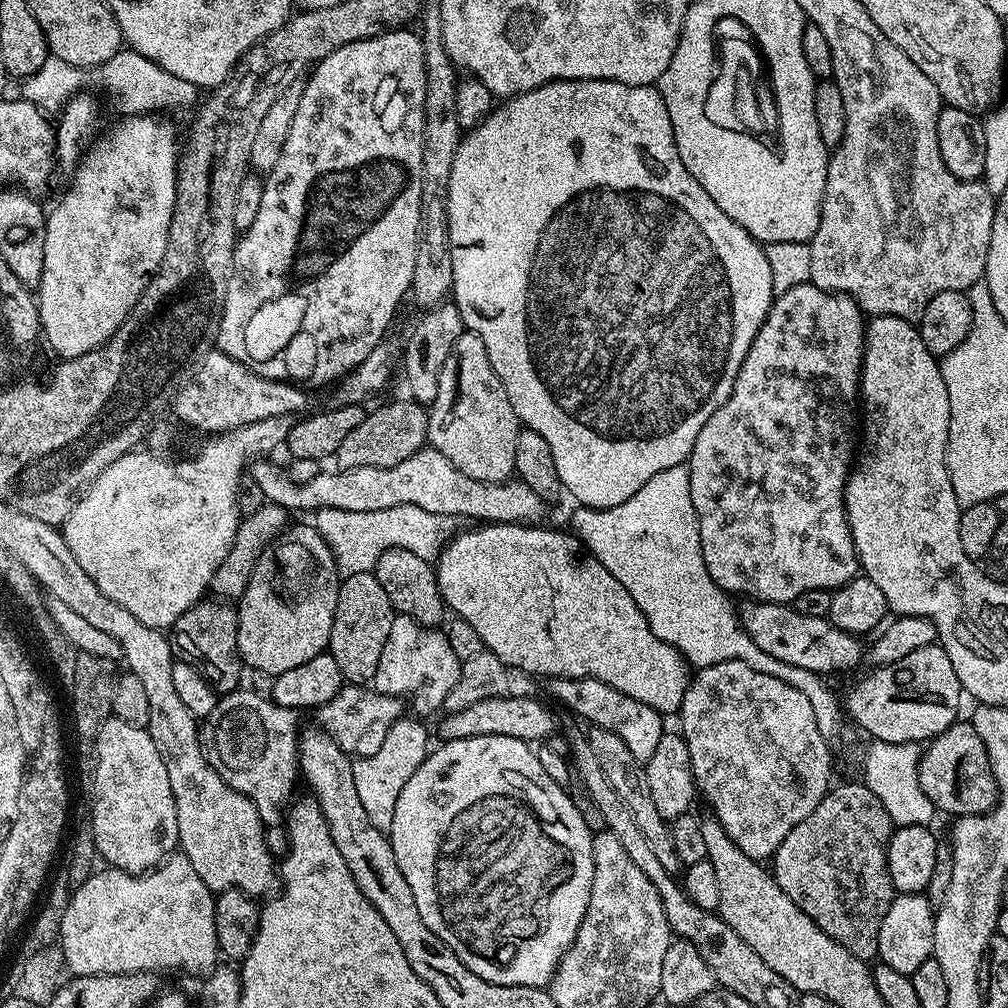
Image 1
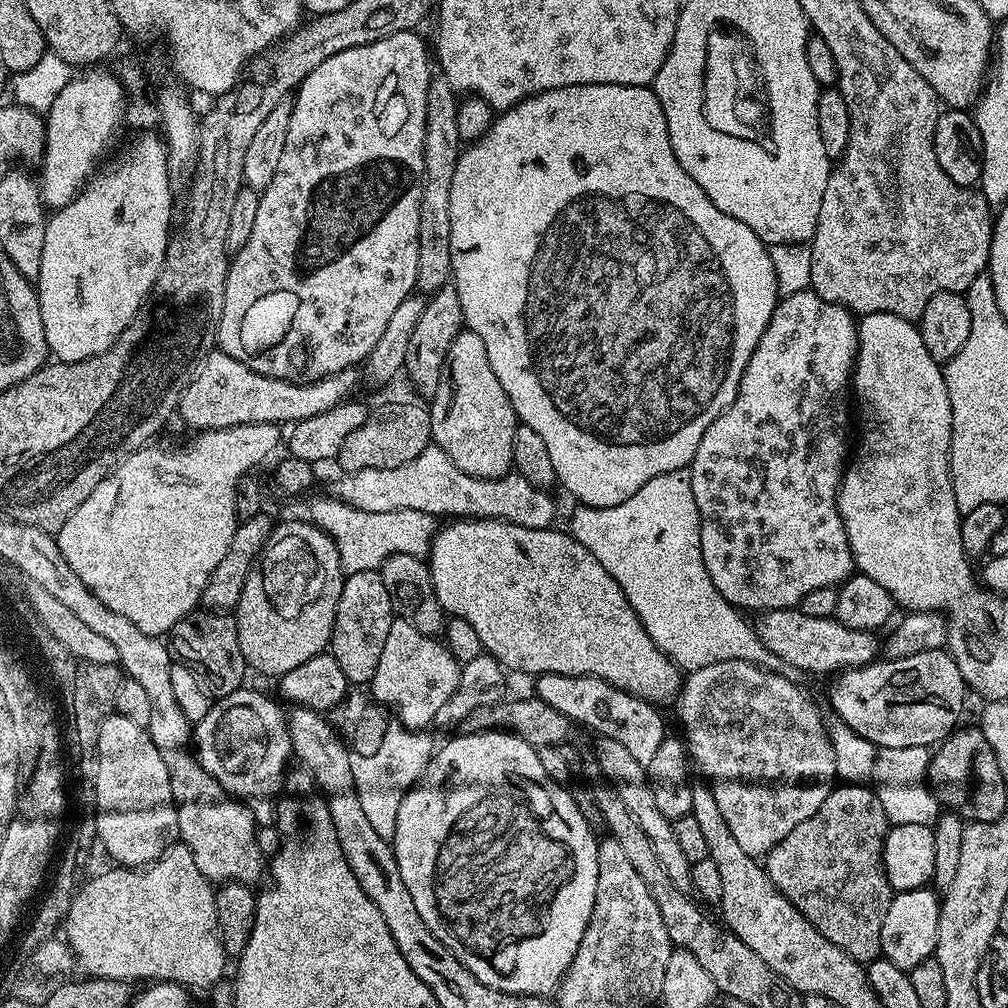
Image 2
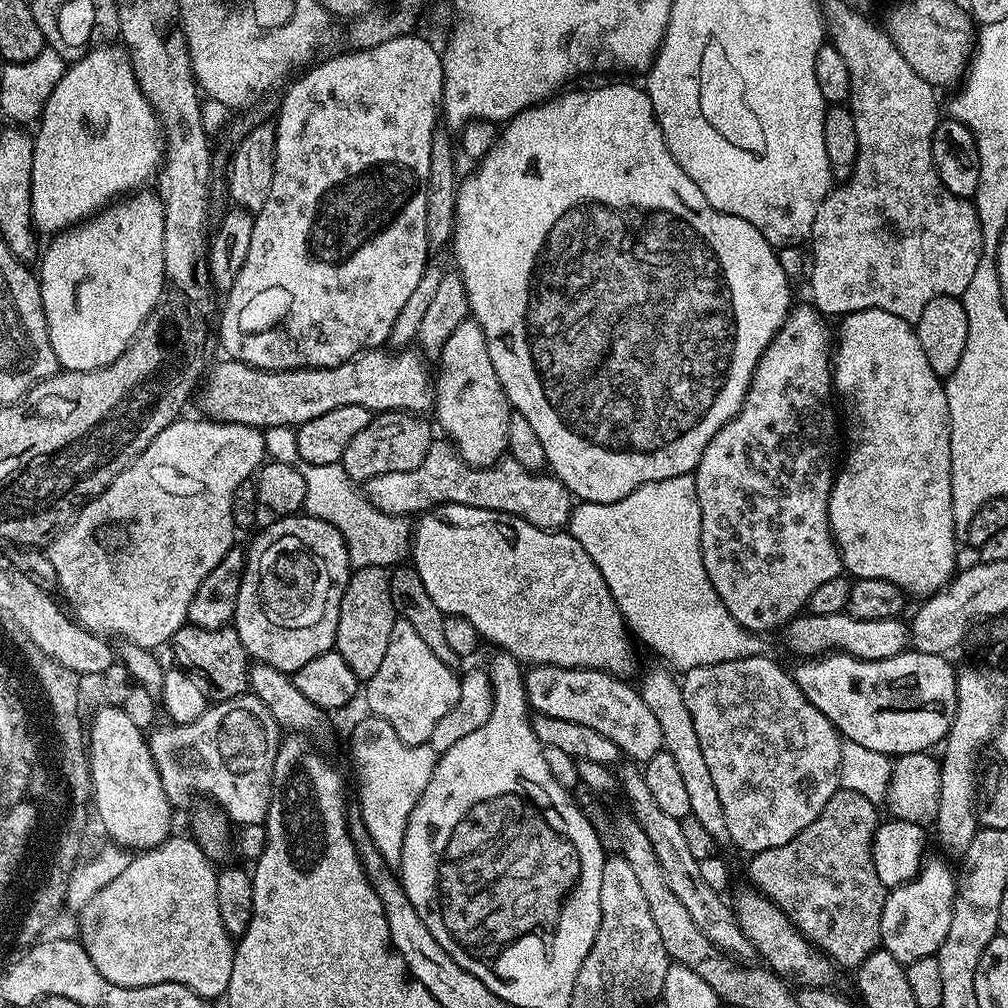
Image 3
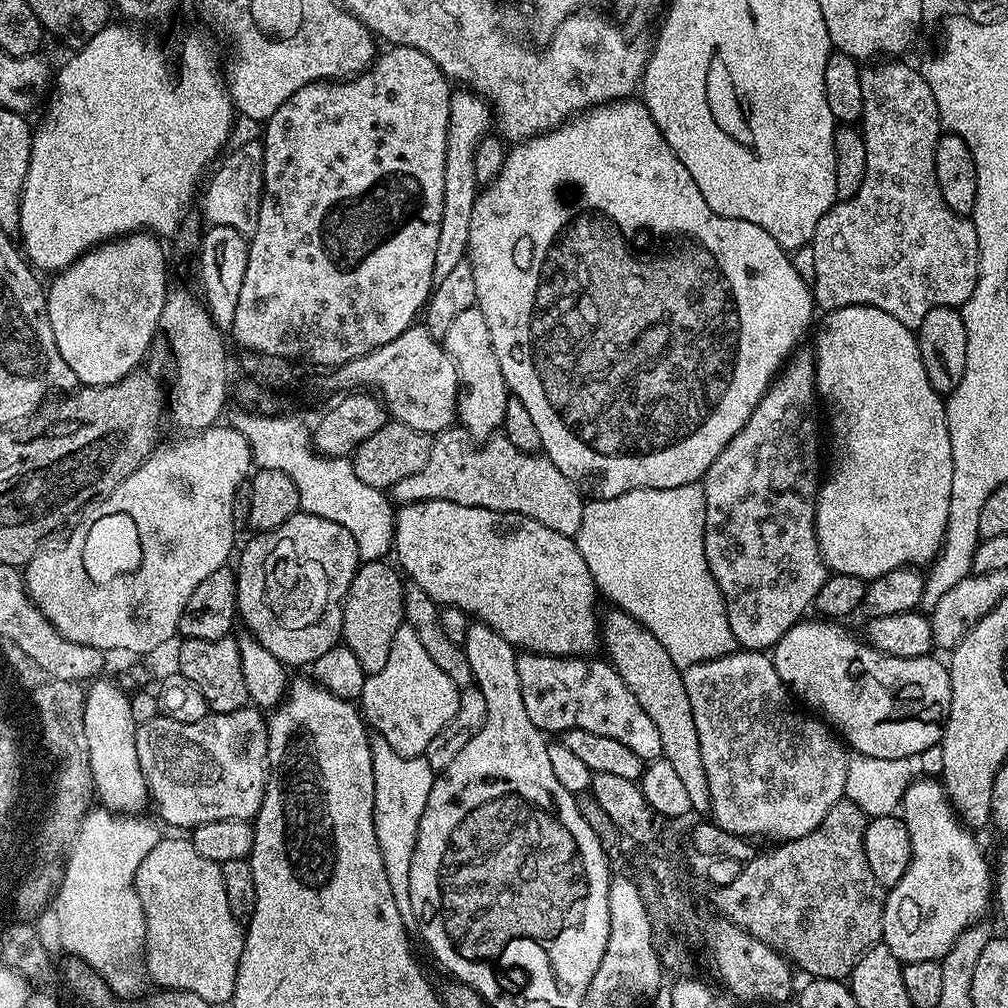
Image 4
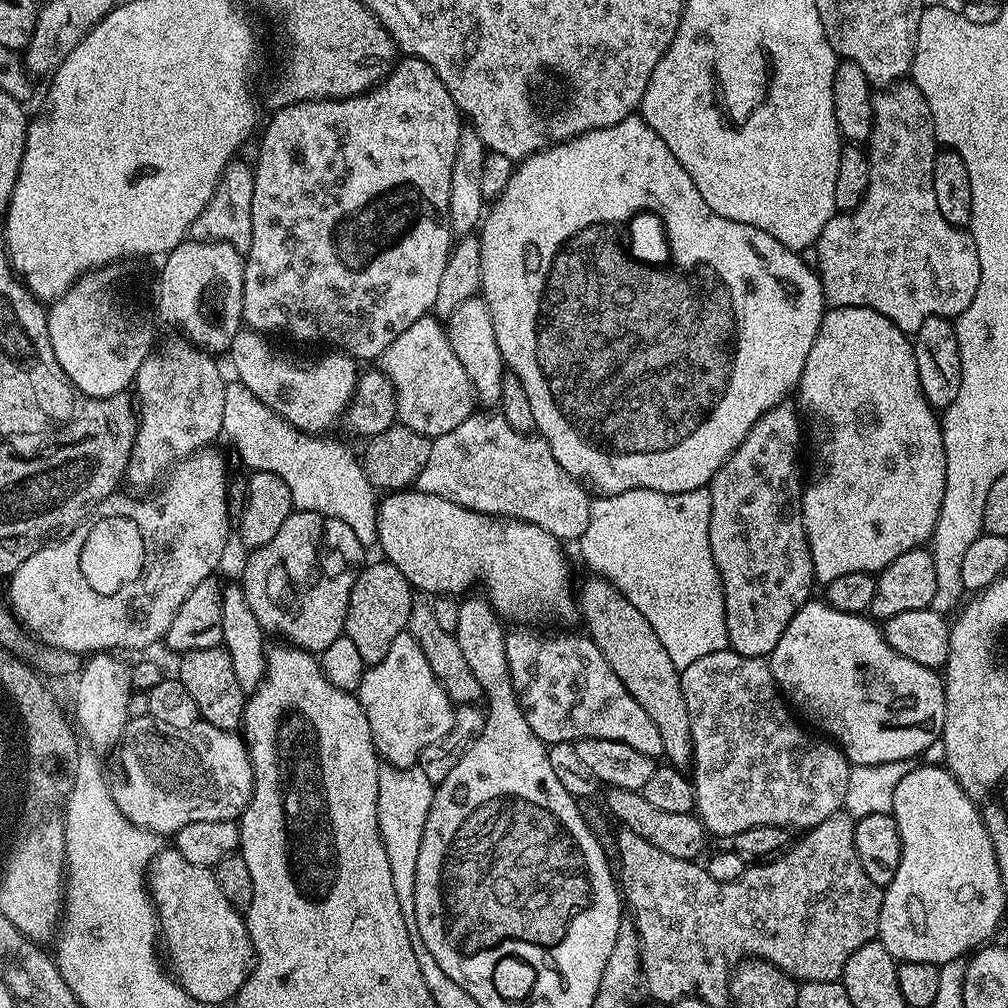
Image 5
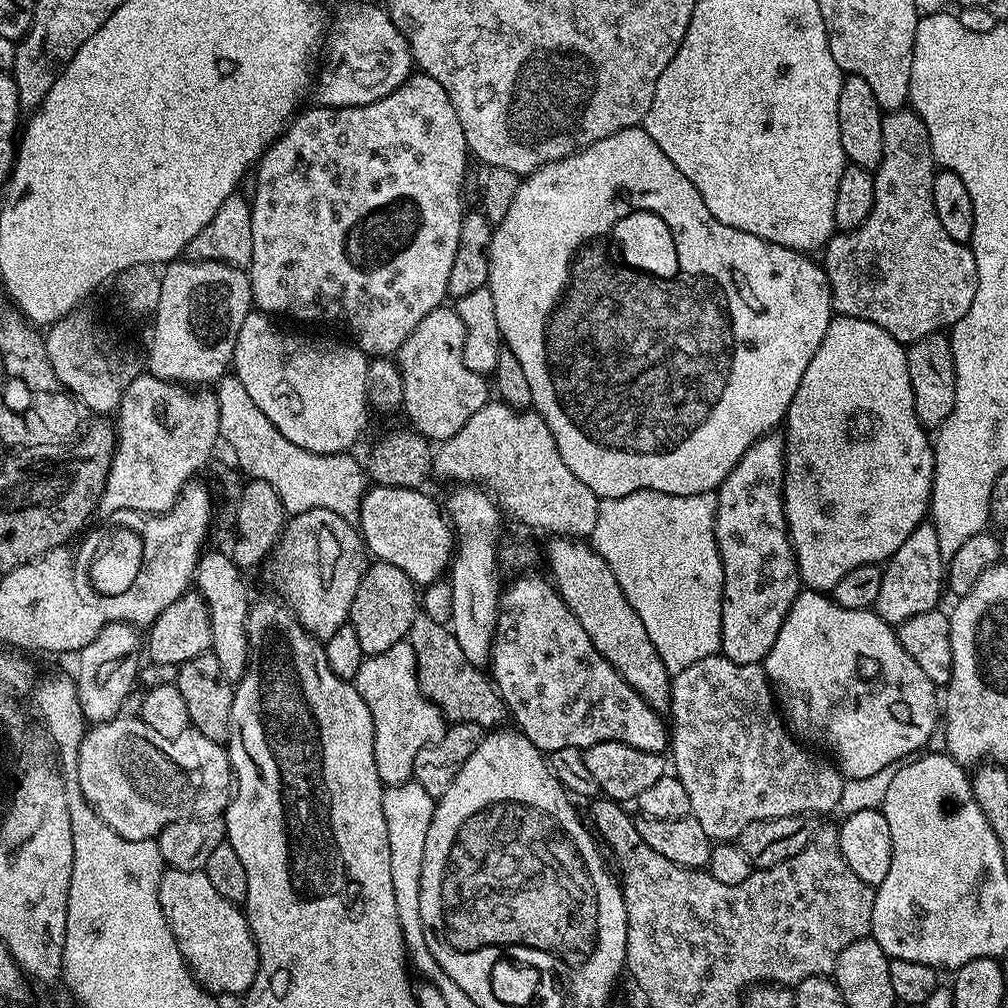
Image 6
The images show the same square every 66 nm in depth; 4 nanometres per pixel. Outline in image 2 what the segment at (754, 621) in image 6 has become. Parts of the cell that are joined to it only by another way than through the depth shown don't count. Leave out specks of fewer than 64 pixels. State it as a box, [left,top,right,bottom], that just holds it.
[690,290,859,614]

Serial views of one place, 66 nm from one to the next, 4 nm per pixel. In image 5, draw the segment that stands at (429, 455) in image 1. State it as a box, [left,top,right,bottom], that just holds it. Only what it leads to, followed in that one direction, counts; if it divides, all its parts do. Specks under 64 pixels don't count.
[414,414,593,542]

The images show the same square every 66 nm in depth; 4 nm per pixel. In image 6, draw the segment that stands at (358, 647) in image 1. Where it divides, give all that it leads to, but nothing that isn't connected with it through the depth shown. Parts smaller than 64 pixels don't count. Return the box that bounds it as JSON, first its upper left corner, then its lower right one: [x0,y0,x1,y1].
[348,563,418,656]

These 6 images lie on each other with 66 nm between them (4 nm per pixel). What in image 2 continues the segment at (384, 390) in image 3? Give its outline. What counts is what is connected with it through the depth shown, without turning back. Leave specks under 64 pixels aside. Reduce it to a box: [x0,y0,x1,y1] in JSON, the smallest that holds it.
[178,350,362,432]

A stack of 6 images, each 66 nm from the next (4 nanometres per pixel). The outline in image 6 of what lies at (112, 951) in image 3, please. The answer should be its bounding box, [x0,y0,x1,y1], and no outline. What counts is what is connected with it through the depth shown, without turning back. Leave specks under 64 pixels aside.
[160,868,260,997]

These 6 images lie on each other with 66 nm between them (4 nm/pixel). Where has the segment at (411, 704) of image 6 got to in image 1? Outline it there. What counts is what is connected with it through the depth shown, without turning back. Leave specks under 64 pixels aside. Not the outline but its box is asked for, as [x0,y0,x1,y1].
[374,614,461,712]

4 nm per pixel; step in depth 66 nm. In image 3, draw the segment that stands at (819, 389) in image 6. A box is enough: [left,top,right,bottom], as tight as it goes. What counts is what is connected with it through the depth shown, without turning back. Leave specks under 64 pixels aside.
[828,310,958,598]

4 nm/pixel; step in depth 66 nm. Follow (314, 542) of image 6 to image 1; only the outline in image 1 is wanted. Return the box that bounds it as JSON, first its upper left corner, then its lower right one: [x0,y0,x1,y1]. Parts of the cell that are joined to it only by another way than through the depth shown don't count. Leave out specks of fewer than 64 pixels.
[236,544,340,678]

